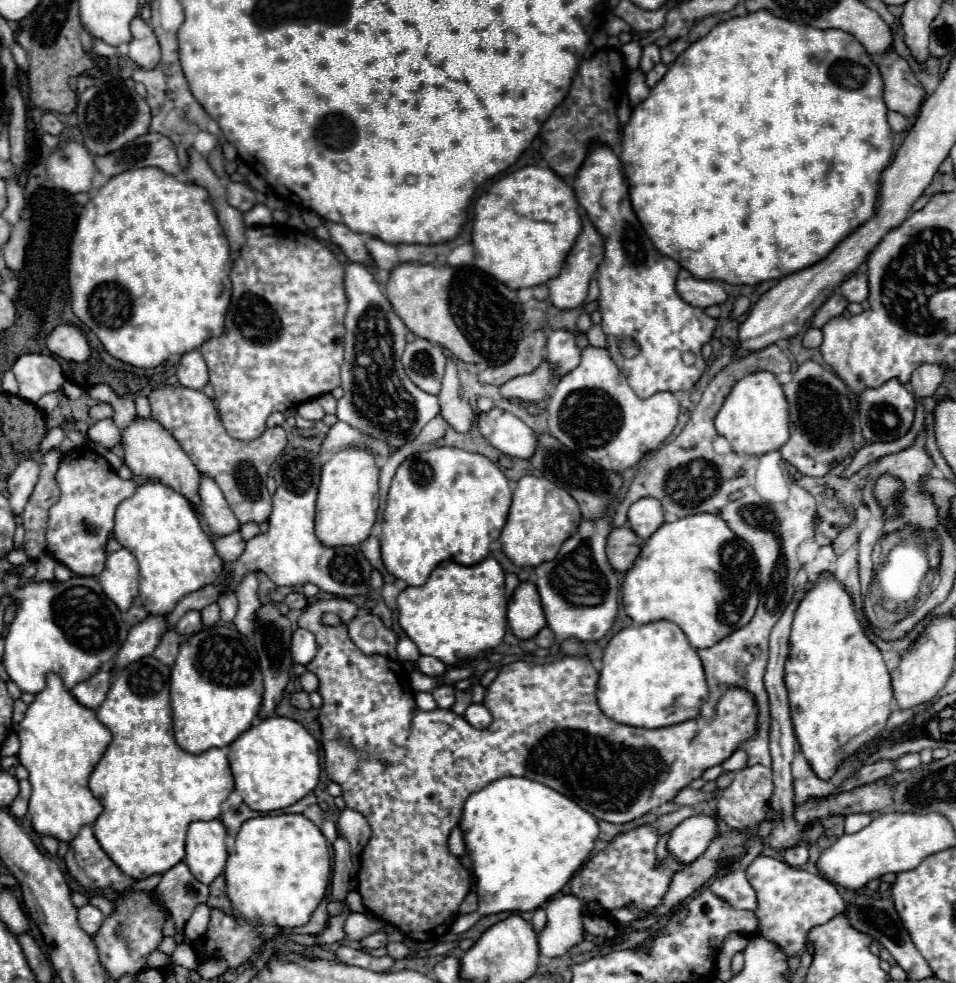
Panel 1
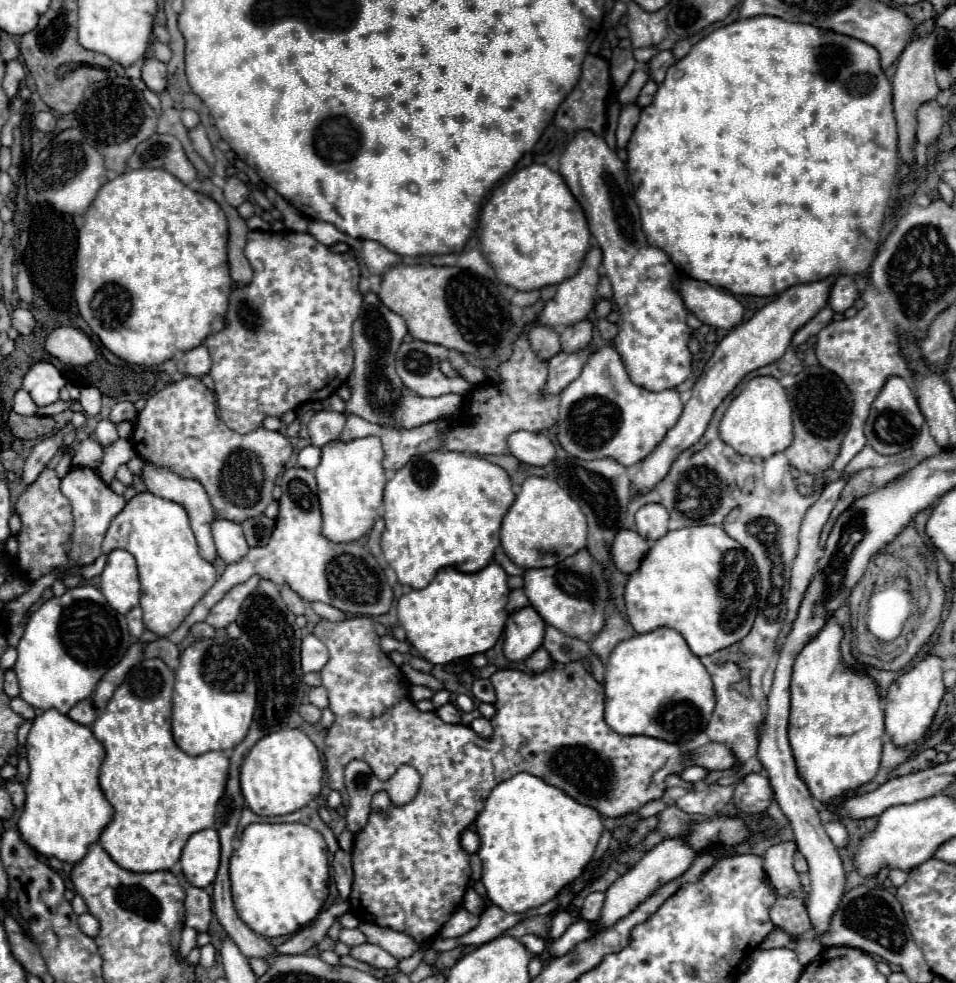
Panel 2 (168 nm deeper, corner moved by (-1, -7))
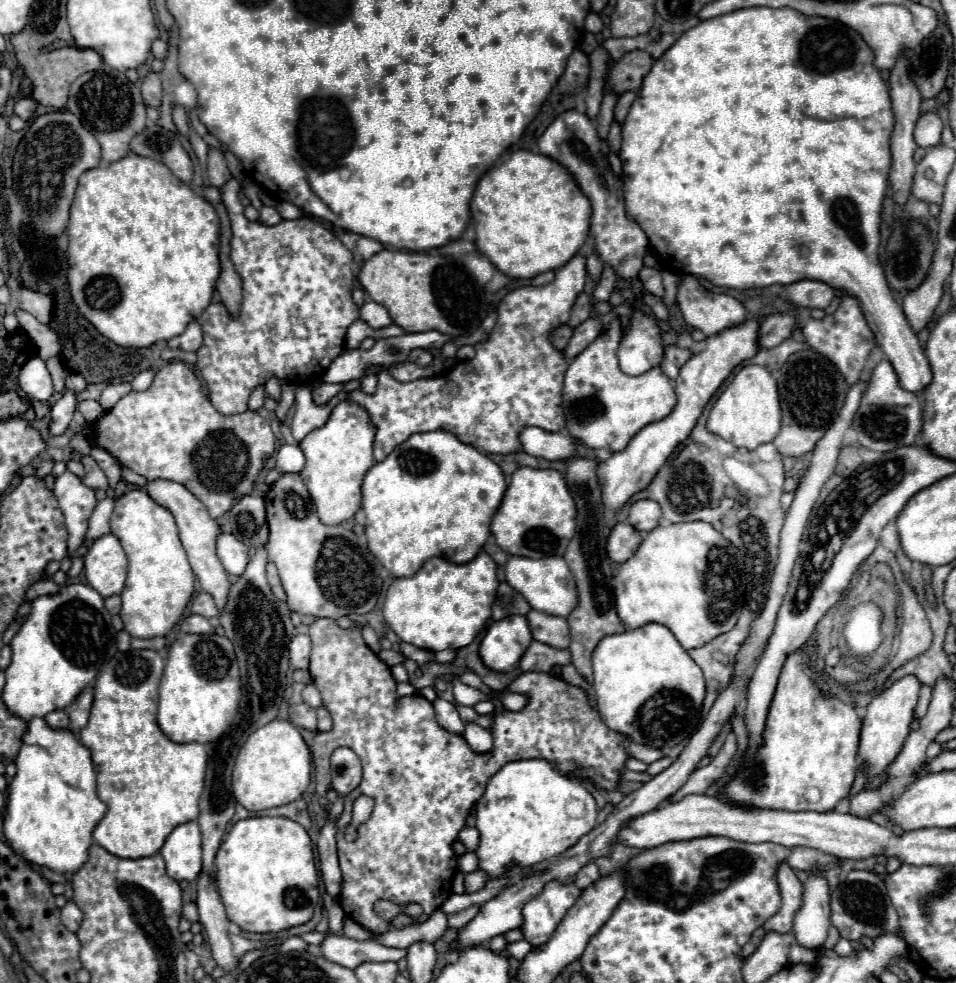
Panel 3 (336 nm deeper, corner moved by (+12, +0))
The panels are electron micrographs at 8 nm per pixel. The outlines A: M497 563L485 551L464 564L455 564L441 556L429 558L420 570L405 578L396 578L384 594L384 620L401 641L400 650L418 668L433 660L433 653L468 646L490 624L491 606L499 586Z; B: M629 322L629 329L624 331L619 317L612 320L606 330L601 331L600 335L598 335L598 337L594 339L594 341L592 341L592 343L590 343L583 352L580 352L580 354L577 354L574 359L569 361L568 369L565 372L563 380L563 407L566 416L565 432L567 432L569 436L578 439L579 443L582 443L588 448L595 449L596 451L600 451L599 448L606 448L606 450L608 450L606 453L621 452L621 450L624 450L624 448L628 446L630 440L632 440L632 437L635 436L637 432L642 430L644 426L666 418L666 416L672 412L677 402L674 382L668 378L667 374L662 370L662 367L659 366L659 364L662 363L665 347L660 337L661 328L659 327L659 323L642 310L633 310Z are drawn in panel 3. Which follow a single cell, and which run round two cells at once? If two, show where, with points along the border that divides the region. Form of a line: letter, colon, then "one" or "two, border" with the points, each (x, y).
A: two, border (401, 643), (411, 643), (428, 649), (432, 653)
B: two, border (624, 331), (616, 350), (619, 368), (630, 375), (638, 375), (654, 365), (658, 365)

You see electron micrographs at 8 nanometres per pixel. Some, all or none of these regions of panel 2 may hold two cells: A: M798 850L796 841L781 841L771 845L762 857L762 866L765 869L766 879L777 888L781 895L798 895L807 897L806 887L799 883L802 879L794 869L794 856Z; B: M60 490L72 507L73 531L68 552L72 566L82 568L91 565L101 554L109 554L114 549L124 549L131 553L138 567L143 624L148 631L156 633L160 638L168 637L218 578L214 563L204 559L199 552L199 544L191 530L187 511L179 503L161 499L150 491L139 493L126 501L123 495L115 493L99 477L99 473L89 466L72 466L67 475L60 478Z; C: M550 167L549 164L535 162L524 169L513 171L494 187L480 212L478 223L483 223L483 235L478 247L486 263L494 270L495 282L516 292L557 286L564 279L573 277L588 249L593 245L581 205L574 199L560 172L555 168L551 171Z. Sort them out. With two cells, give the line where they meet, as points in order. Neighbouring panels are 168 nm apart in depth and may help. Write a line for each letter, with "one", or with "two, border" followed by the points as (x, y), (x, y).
A: one
B: two, border (128, 501), (110, 521), (102, 540), (102, 553)
C: one

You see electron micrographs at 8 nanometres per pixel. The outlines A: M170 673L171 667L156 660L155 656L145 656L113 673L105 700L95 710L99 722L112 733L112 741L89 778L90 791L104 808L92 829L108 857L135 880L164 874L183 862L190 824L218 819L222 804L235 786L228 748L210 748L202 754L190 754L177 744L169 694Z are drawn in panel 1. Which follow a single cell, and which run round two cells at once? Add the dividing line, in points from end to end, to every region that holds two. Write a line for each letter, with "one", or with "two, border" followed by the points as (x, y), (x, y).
A: one

